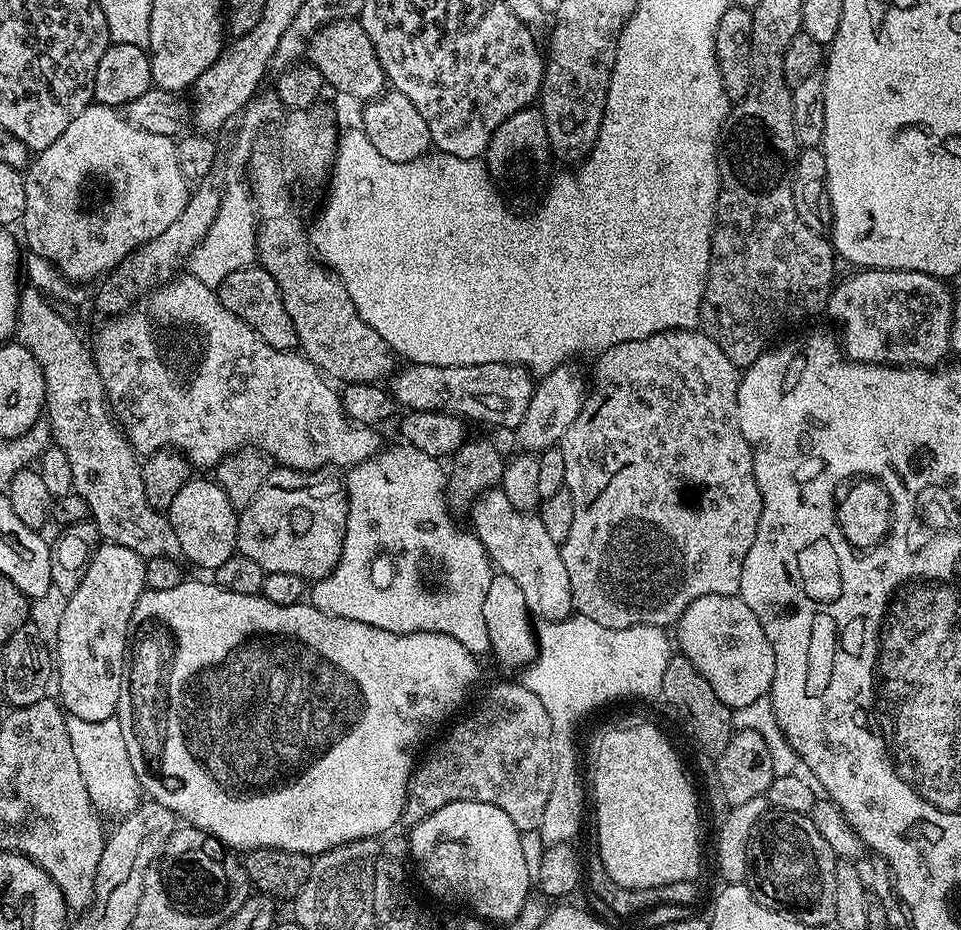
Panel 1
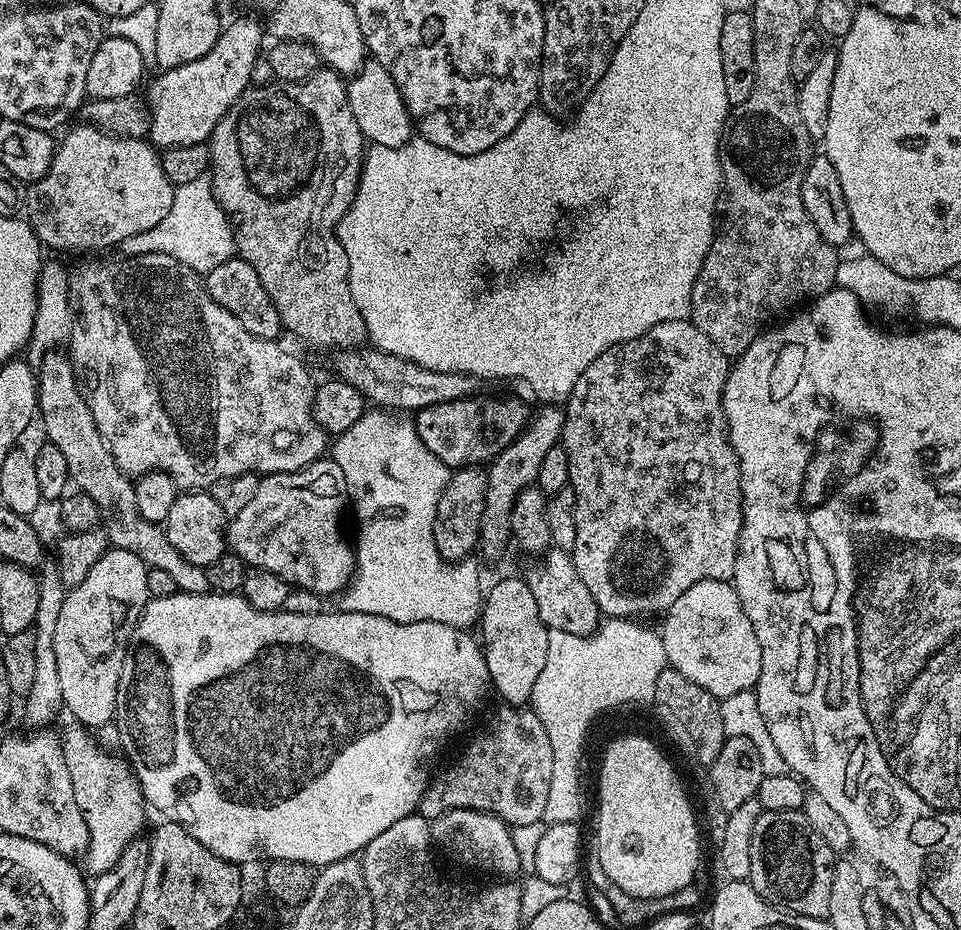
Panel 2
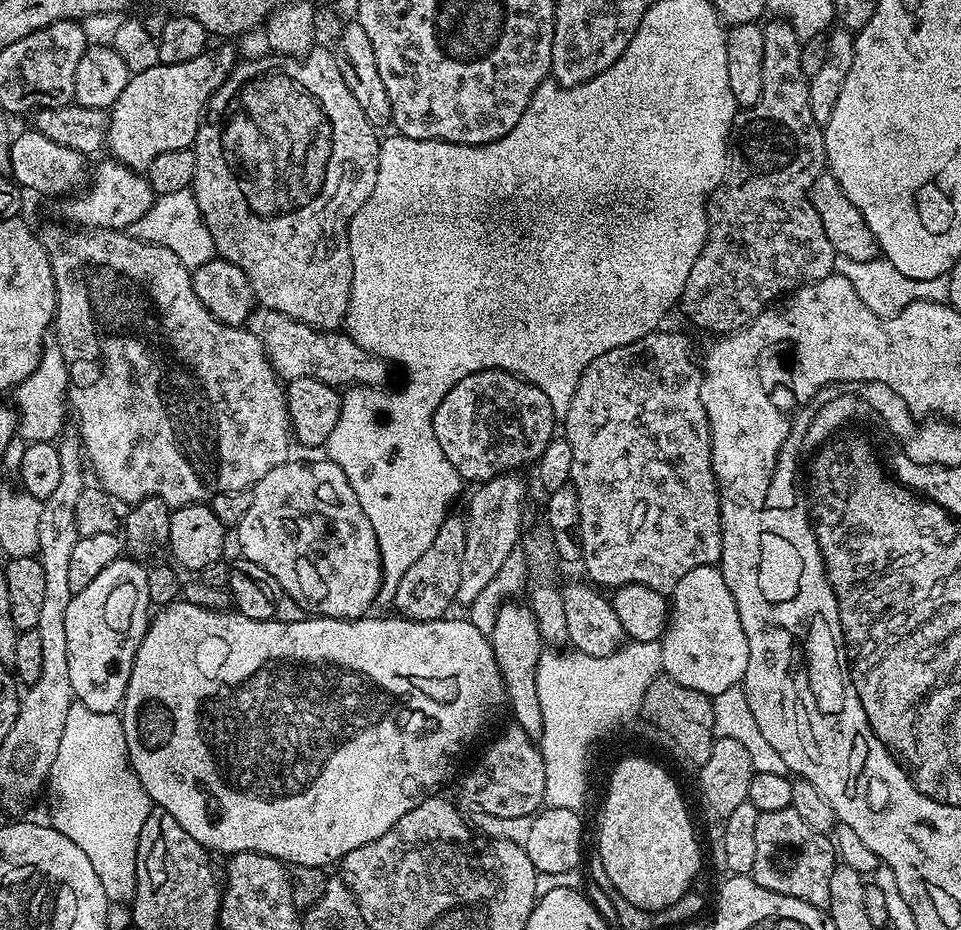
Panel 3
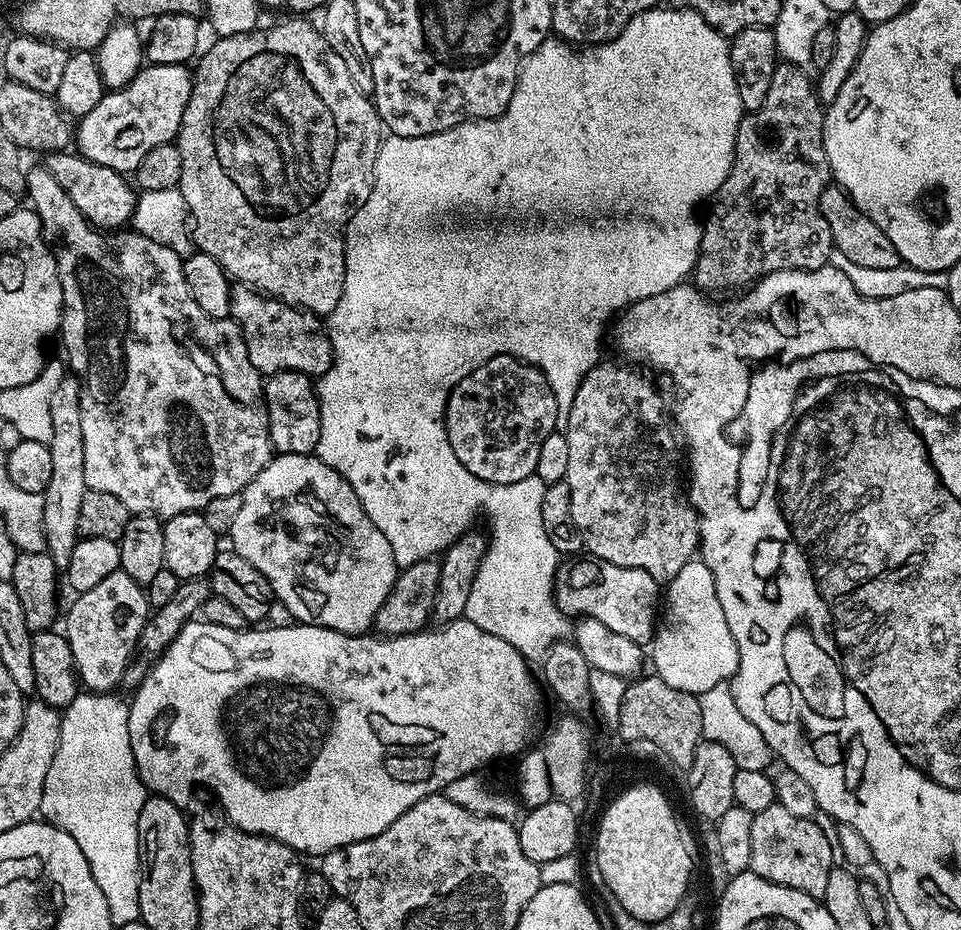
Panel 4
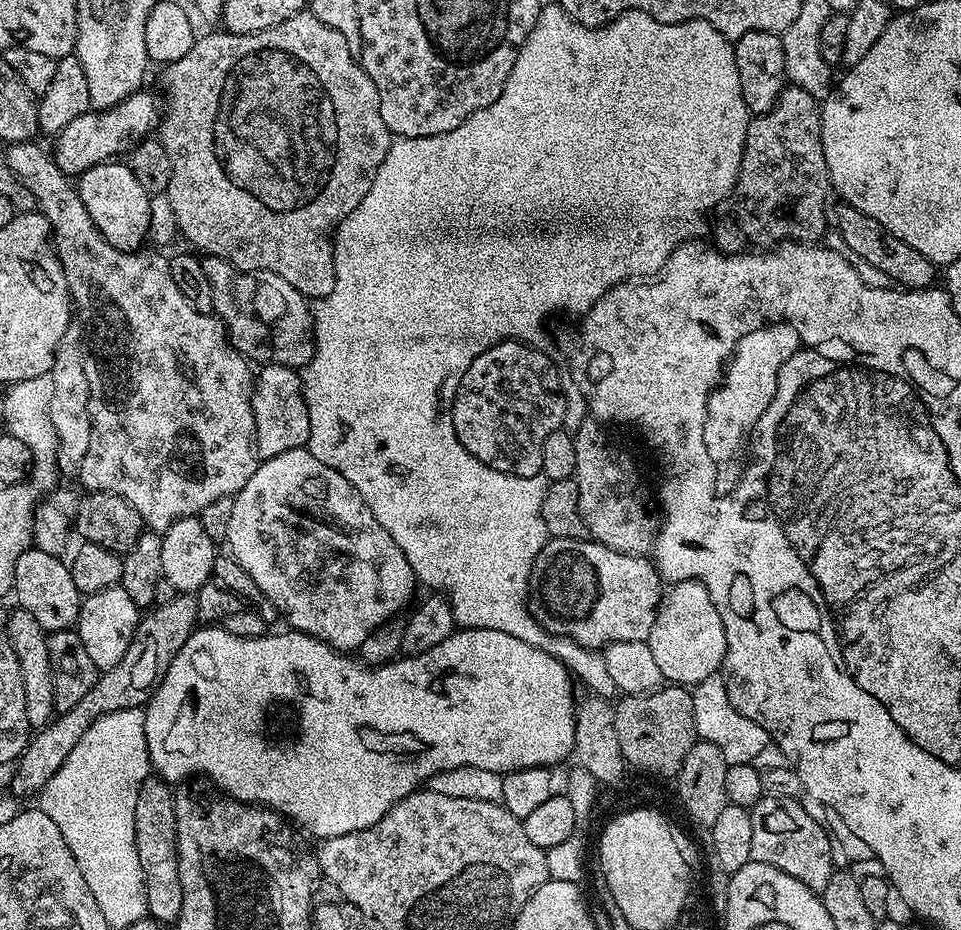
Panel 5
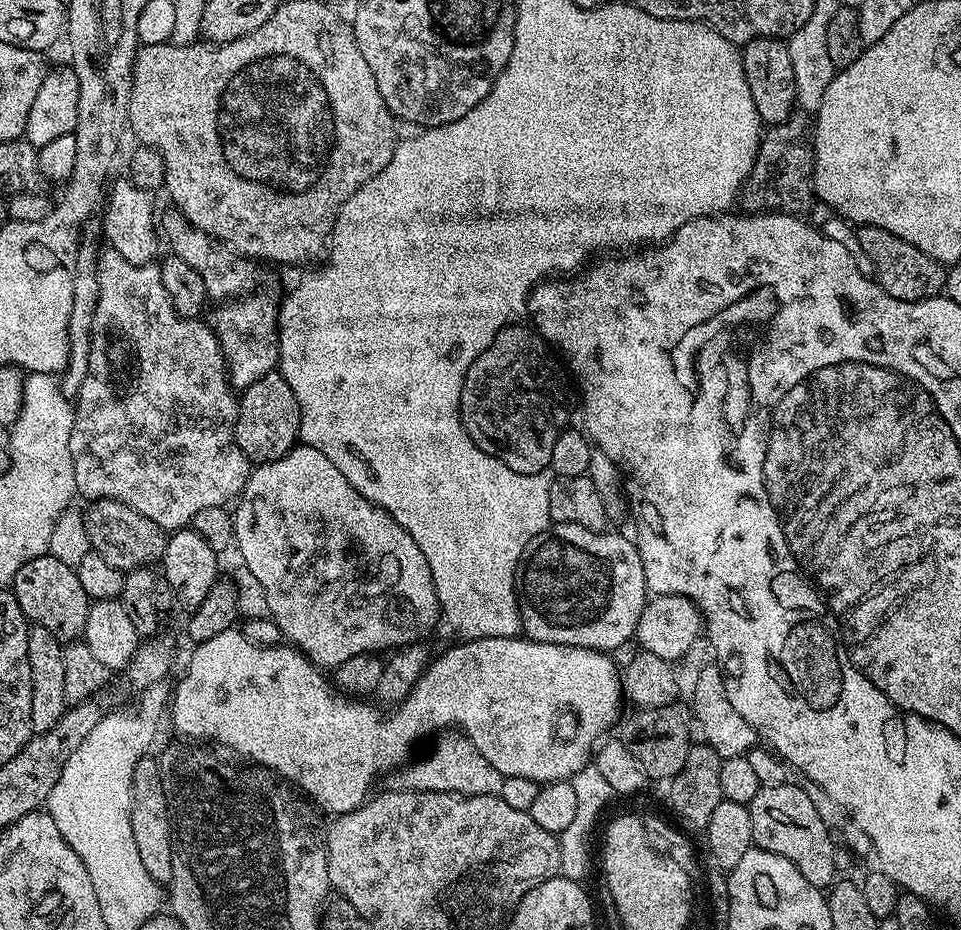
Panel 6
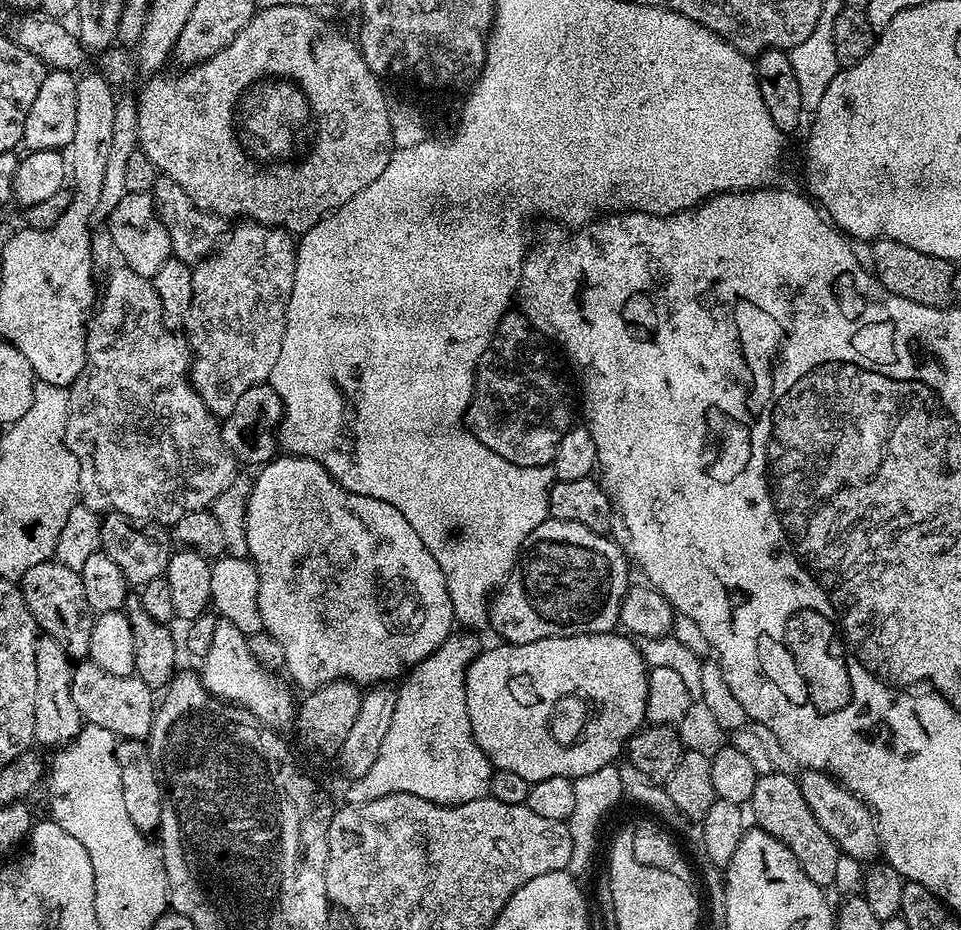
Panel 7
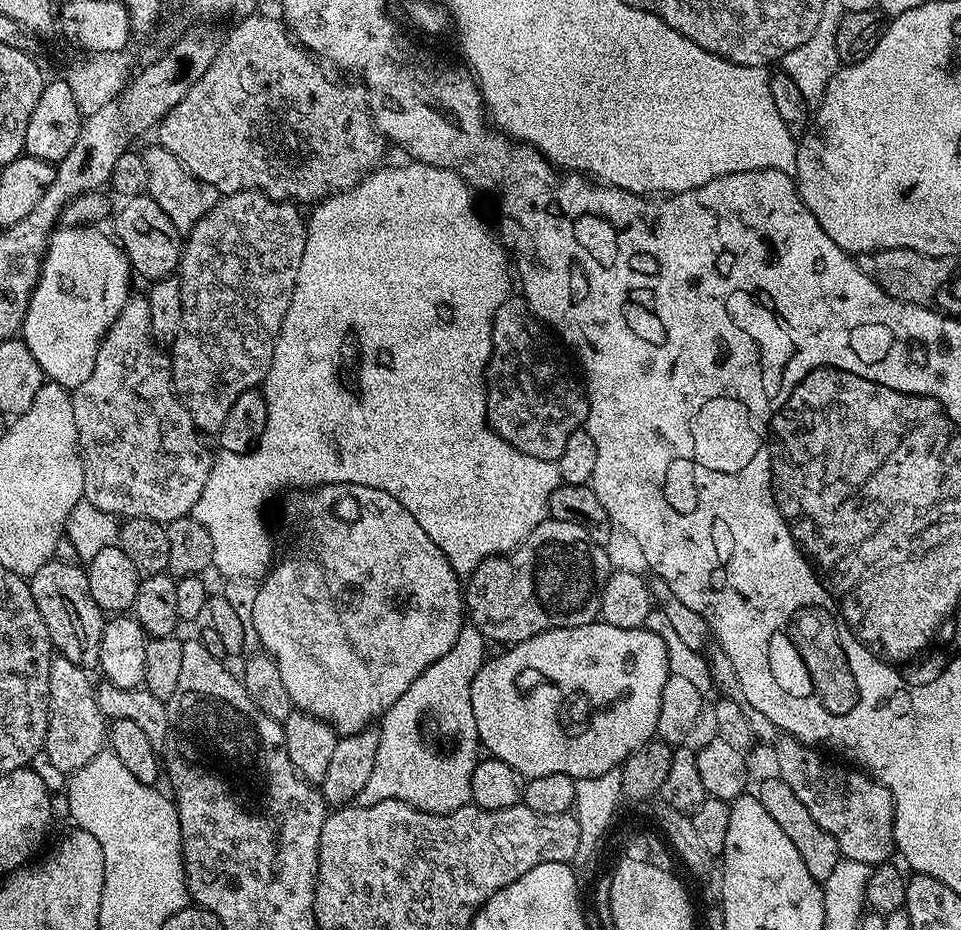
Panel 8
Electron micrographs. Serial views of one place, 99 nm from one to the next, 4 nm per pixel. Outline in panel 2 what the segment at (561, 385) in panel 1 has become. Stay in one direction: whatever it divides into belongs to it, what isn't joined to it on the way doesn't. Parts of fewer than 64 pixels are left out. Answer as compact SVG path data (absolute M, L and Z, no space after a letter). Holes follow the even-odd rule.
M540 406L540 409L531 413L528 425L520 431L518 438L502 450L487 465L488 481L486 482L486 498L484 499L484 513L480 523L479 551L488 556L500 556L504 547L510 544L511 510L515 498L524 488L533 487L538 478L538 469L546 458L546 453L561 443L564 431L564 410L560 406Z

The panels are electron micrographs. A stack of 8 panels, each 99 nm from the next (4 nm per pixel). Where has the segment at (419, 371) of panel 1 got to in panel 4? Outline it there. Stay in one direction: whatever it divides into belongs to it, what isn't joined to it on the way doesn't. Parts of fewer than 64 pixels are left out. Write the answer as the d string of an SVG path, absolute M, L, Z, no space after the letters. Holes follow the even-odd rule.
M236 286L232 289L231 319L240 325L240 333L244 335L246 350L250 354L250 362L262 374L274 372L301 372L313 378L319 378L330 370L332 365L332 343L328 337L325 321L312 312L305 312L303 308L294 308L292 305L275 300L272 296L265 296L255 288Z

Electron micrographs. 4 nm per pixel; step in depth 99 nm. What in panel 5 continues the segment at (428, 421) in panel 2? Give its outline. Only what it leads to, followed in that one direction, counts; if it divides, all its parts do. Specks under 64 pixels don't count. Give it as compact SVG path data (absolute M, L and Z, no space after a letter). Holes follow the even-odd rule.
M503 340L501 344L496 344L490 350L478 354L478 358L474 358L474 362L470 362L466 374L462 374L462 382L456 391L456 397L452 403L452 421L454 422L454 434L458 434L458 442L462 442L462 446L466 446L466 450L470 450L470 454L474 454L474 458L478 458L478 462L482 462L499 472L509 472L515 476L541 475L542 446L546 446L546 438L550 438L550 434L561 431L563 424L560 423L563 422L564 415L569 415L568 399L564 397L560 372L552 365L551 358L546 353L539 352L540 350L539 347L519 340Z

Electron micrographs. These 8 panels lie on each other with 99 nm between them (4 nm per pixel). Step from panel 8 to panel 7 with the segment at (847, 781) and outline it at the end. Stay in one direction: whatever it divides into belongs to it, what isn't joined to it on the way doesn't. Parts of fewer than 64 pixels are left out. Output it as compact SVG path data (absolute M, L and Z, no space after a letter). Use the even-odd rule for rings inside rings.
M804 770L799 773L798 779L802 798L806 798L806 806L814 810L818 826L822 826L822 830L826 830L830 838L834 838L843 855L861 862L875 861L881 855L876 816L863 800L859 800L849 788L845 788L839 780L835 780L827 772Z

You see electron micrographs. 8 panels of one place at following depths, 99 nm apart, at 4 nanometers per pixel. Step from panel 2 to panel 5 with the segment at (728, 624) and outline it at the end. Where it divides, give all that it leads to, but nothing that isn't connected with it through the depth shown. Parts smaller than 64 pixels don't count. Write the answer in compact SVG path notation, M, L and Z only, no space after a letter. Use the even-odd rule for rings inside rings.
M677 580L663 593L647 644L662 670L665 681L693 686L721 671L726 654L726 630L704 584Z

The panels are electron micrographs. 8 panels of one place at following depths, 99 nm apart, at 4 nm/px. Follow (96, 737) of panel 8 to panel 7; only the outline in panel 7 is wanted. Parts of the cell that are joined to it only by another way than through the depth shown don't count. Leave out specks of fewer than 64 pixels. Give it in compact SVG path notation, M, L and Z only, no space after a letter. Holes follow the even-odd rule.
M41 635L36 641L36 661L38 662L38 698L34 710L35 743L59 749L61 746L72 744L86 723L84 715L74 702L72 693L74 661L66 654L66 650L62 650L57 640L45 635Z

